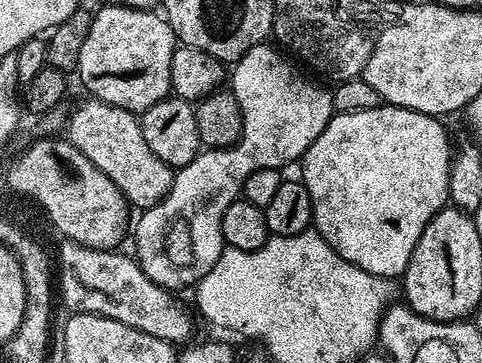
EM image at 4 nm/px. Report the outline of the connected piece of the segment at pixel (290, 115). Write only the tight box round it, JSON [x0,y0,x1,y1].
[131,42,335,289]

